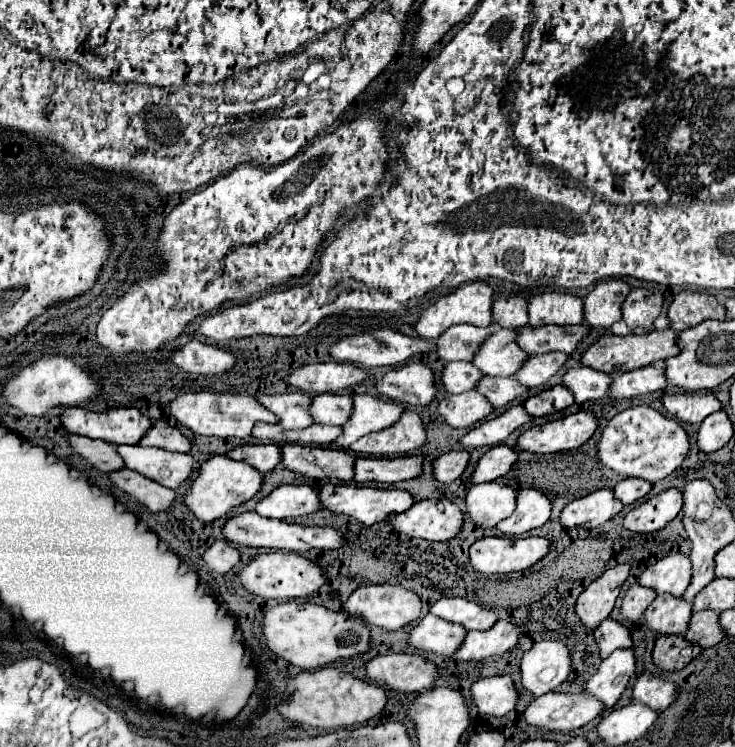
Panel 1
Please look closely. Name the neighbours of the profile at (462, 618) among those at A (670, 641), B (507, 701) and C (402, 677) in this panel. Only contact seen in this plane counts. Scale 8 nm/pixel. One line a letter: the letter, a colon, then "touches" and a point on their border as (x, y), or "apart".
A: apart
B: apart
C: apart

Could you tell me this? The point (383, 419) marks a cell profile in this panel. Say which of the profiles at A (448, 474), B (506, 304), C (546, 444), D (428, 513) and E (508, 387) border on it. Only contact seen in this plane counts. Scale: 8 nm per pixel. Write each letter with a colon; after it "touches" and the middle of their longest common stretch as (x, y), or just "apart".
A: apart
B: apart
C: apart
D: apart
E: apart

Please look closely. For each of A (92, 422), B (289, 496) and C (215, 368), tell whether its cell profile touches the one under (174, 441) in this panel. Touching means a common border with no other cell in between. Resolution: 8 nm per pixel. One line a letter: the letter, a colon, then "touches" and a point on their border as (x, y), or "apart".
A: touches (146, 433)
B: apart
C: apart

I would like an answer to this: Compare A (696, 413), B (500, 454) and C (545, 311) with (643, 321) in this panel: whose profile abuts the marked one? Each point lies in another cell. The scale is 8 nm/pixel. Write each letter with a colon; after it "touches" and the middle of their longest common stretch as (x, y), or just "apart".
A: apart
B: apart
C: apart

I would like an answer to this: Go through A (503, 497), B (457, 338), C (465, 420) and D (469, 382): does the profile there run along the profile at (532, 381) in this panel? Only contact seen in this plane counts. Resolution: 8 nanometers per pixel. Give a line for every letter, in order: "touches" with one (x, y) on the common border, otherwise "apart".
A: apart
B: apart
C: apart
D: apart

